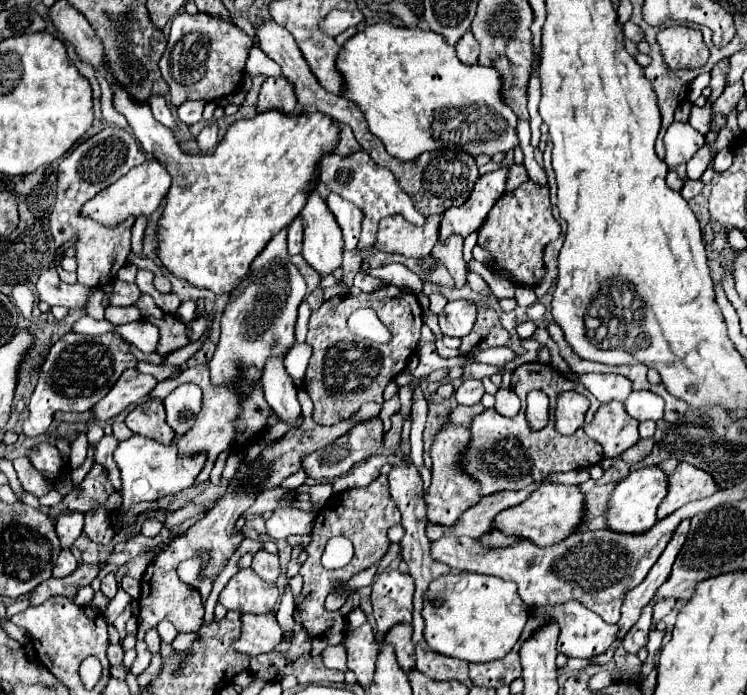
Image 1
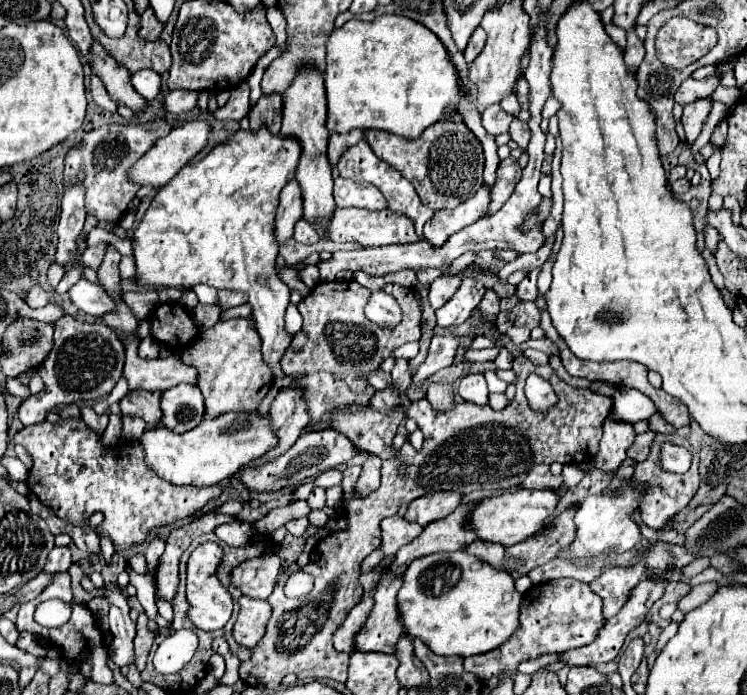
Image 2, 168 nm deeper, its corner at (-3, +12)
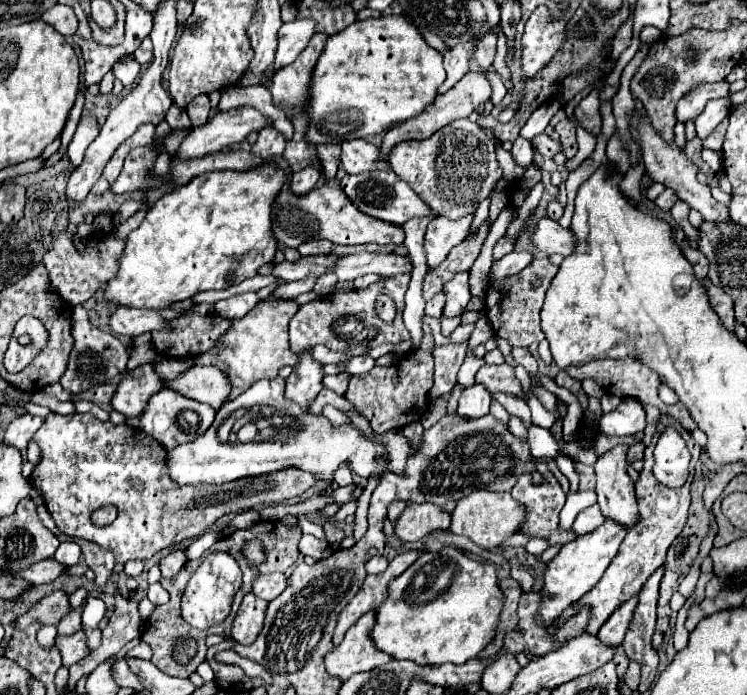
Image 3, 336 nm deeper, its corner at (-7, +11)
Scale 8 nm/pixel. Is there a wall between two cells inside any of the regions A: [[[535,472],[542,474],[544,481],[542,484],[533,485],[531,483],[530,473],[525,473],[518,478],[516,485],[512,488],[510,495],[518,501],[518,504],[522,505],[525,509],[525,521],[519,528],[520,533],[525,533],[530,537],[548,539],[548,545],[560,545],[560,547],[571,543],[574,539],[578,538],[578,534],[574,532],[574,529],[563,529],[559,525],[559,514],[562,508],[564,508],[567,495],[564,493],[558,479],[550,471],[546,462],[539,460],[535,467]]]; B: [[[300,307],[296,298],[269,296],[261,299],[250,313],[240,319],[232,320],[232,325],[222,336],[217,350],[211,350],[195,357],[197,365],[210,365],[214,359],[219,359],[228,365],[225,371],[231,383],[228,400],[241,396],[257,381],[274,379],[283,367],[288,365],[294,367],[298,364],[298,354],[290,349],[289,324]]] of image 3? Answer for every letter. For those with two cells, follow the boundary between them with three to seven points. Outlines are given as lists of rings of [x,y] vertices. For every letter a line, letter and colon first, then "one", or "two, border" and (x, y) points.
A: one
B: one

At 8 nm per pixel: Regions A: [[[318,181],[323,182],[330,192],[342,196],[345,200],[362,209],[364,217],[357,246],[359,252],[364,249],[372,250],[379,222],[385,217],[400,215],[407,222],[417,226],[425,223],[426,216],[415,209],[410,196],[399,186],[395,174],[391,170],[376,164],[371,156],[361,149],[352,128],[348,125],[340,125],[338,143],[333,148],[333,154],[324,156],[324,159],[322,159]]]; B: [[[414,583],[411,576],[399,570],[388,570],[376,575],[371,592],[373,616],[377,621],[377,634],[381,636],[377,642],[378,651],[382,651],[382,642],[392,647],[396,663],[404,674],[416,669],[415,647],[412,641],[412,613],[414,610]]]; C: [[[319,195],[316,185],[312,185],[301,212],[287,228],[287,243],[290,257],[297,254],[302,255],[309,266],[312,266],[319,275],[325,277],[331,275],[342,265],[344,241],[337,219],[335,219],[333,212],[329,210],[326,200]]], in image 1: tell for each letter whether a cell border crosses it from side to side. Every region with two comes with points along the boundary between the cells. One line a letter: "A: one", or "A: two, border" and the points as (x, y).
A: two, border (361, 150), (358, 149), (347, 155), (333, 154)
B: two, border (410, 625), (405, 623), (396, 624), (383, 637), (384, 641)
C: two, border (298, 215), (303, 230), (301, 254)

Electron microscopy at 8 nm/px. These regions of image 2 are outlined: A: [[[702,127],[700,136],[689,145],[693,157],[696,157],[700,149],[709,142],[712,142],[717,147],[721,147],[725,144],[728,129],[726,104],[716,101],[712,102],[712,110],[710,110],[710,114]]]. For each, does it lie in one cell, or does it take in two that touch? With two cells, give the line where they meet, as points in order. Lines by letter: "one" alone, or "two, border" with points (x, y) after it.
A: two, border (725, 119), (722, 119), (713, 128), (709, 141)

